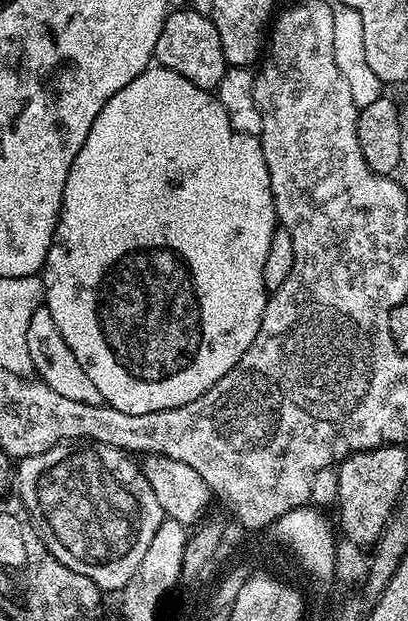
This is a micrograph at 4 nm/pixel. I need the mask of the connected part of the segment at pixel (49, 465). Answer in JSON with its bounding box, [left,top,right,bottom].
[17,441,164,593]

